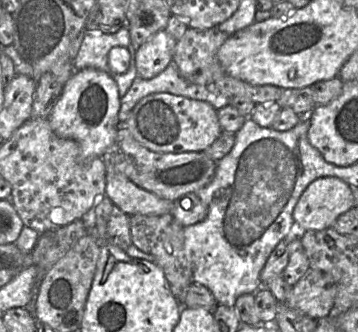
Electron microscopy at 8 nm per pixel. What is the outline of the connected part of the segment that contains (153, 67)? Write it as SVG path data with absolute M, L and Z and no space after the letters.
M165 29L158 31L136 49L137 74L151 79L160 74L172 61L177 40Z

